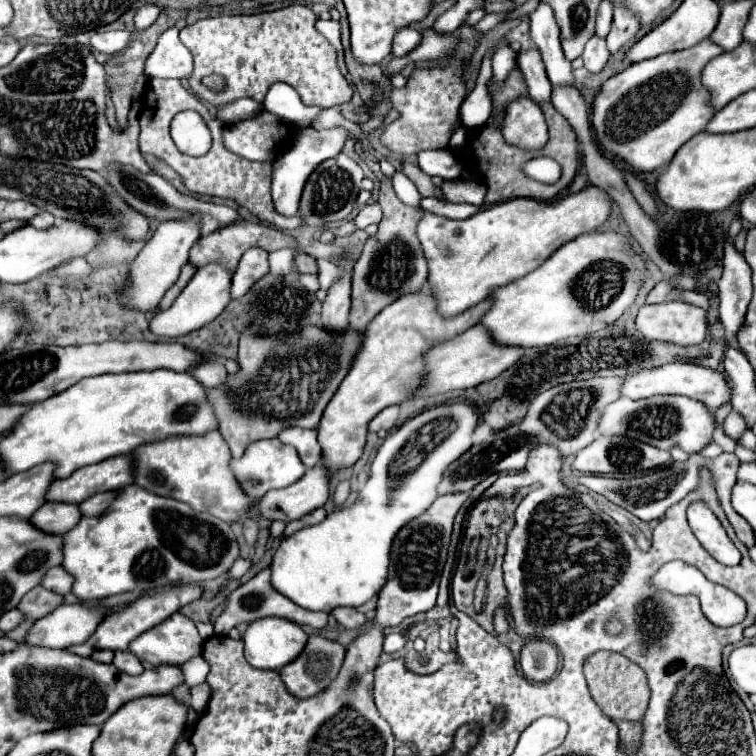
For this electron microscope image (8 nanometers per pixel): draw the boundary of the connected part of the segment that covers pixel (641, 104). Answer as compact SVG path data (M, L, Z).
M705 38L703 42L687 50L669 52L655 56L651 60L635 62L621 74L609 78L597 92L591 114L591 124L595 128L599 144L605 150L613 150L617 156L621 156L623 162L627 162L635 172L651 172L669 164L673 160L673 154L677 154L677 150L689 138L693 138L693 134L703 132L705 126L709 124L709 118L717 112L713 110L713 106L709 106L709 94L705 94L705 88L701 86L701 70L711 58L717 58L719 54L723 54L723 50L719 46L713 46L713 42Z

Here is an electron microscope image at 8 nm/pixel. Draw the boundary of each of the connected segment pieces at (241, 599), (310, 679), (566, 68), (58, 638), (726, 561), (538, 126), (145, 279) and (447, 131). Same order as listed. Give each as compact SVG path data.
M265 568L261 570L255 578L251 578L247 584L241 584L237 590L233 590L229 596L227 596L227 606L225 610L221 612L221 616L215 620L215 634L217 636L227 636L231 628L243 624L243 622L255 622L259 618L265 618L265 616L279 616L279 618L287 618L295 624L307 624L311 628L317 628L317 630L323 630L327 626L327 614L325 612L311 612L311 610L305 610L297 604L293 604L289 598L285 598L283 594L279 594L271 582L271 568Z
M319 634L309 636L305 650L297 660L279 670L285 688L297 698L311 698L319 694L337 678L343 664L345 648Z
M539 2L537 10L529 16L531 20L531 38L539 46L547 78L553 86L575 86L571 62L563 56L559 44L559 26L555 22L553 10Z
M63 604L35 622L27 636L27 644L45 648L69 648L81 644L95 632L109 612L111 610L105 606L89 608L85 604Z
M703 502L691 503L686 513L692 532L709 554L725 566L737 566L741 554L717 516Z
M525 94L505 108L501 132L505 142L511 142L521 150L539 150L549 140L543 110L537 108L537 104Z
M193 214L189 218L181 218L181 220L161 222L161 226L155 230L153 238L145 244L145 248L133 260L131 276L121 294L121 300L127 306L133 306L137 310L153 310L161 302L165 292L177 282L183 264L189 262L189 250L199 238L201 238L201 222L199 222L197 214Z
M453 64L447 68L431 68L431 70L415 68L405 88L393 88L391 102L393 108L399 112L399 118L389 126L385 126L381 134L383 146L403 156L419 154L421 150L447 148L449 138L453 134L453 124L457 122L459 116L459 106L465 96L461 70L463 70L461 64Z

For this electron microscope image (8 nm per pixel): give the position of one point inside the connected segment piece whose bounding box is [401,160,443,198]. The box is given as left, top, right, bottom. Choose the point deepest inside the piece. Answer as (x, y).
(423, 182)

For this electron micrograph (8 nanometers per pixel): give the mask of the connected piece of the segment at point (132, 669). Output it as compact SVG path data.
M117 650L113 664L115 664L121 672L125 672L125 674L139 674L139 672L143 672L141 662L139 662L137 656L131 654L131 652L119 652L119 650Z

